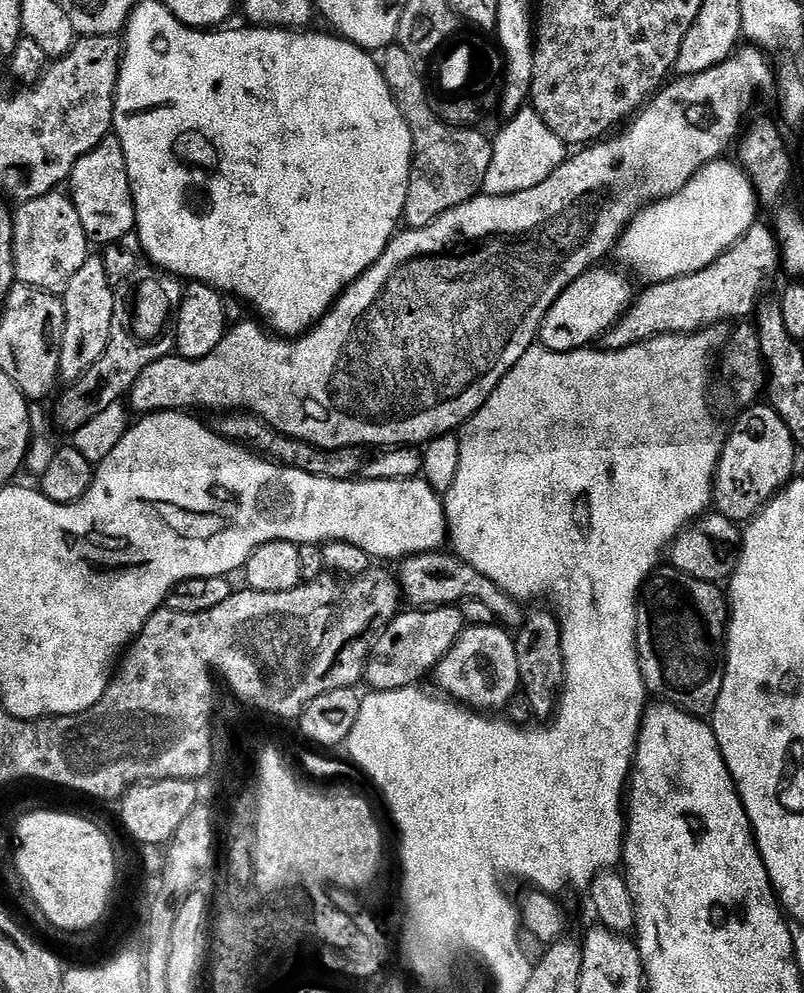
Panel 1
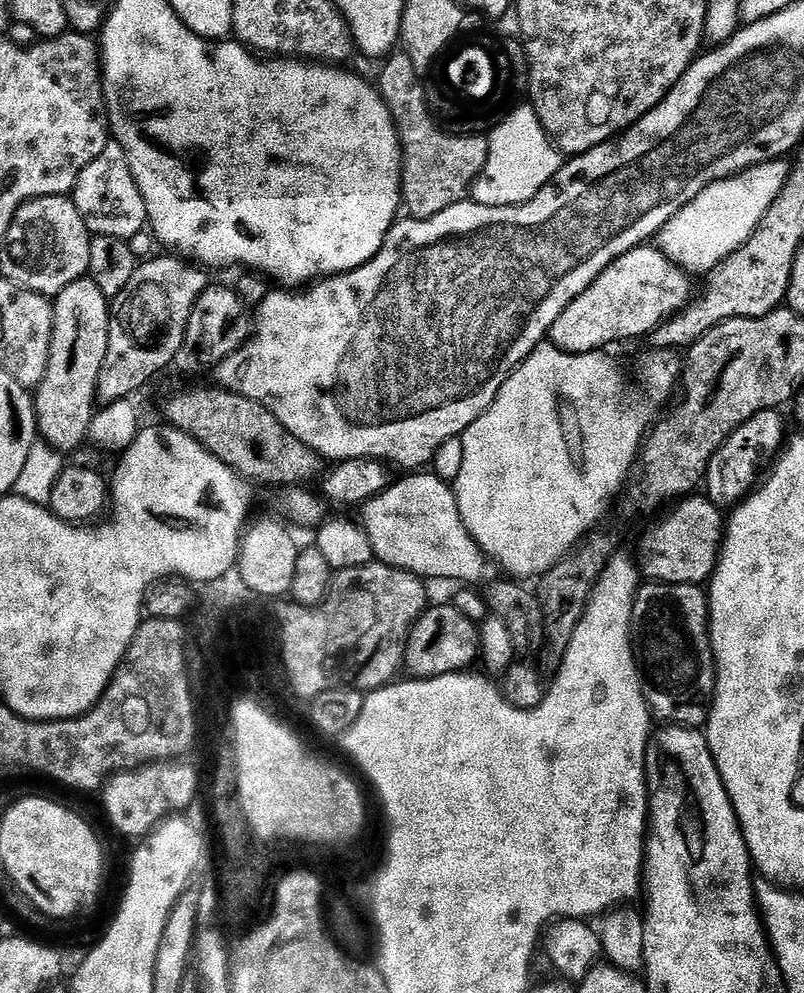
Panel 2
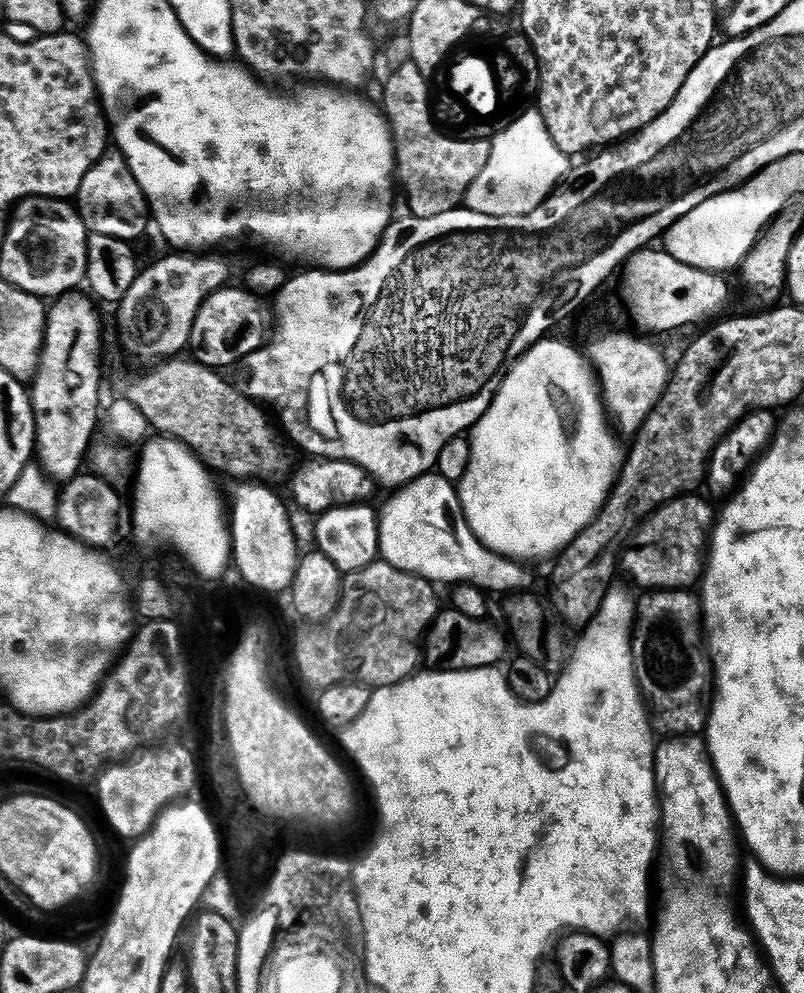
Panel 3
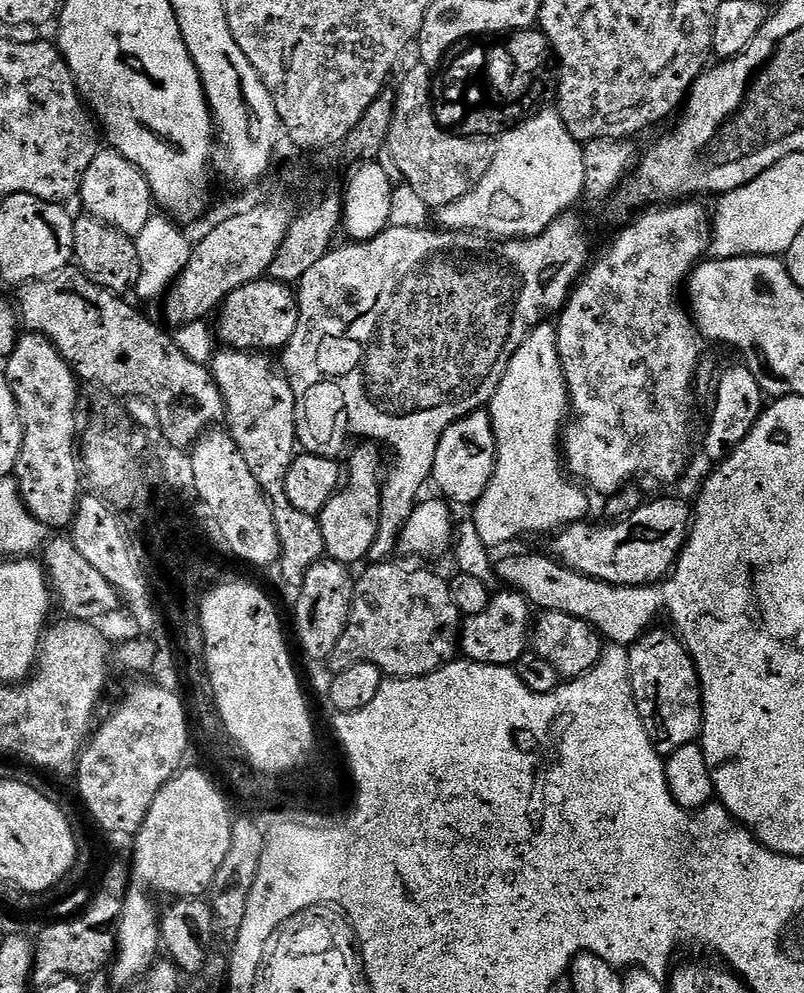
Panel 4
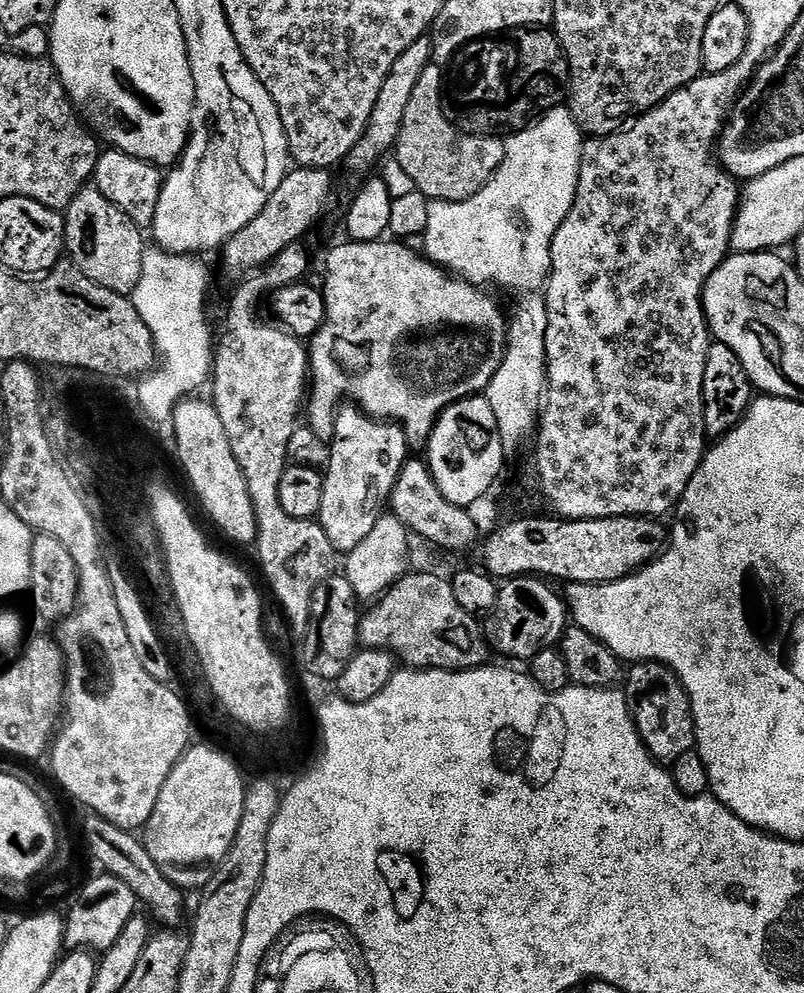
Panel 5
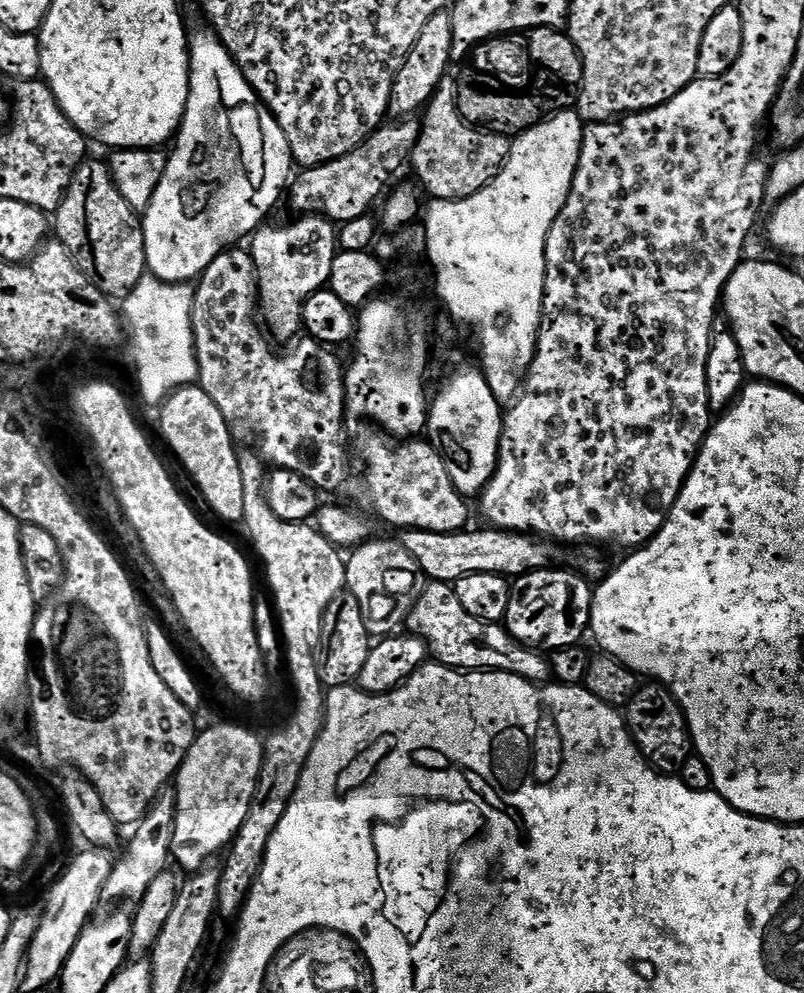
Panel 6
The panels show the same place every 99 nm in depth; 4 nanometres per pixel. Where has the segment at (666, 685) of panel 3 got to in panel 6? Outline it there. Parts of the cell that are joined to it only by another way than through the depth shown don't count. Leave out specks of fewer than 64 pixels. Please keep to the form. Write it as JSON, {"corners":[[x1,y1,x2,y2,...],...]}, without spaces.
{"corners":[[648,682,637,687,626,709,626,723,632,741,640,747,644,759,661,774,679,773,690,755,688,723,679,704,663,684]]}

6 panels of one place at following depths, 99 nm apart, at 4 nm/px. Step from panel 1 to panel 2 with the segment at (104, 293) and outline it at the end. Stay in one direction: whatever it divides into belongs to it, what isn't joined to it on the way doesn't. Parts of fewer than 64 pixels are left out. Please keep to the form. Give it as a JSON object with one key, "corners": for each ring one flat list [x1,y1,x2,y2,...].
{"corners":[[90,278,70,282,54,298,50,362,43,382,35,389,34,403,39,435,61,453,69,454,88,440,88,427,98,404,96,383,106,358,111,317,110,298]]}

